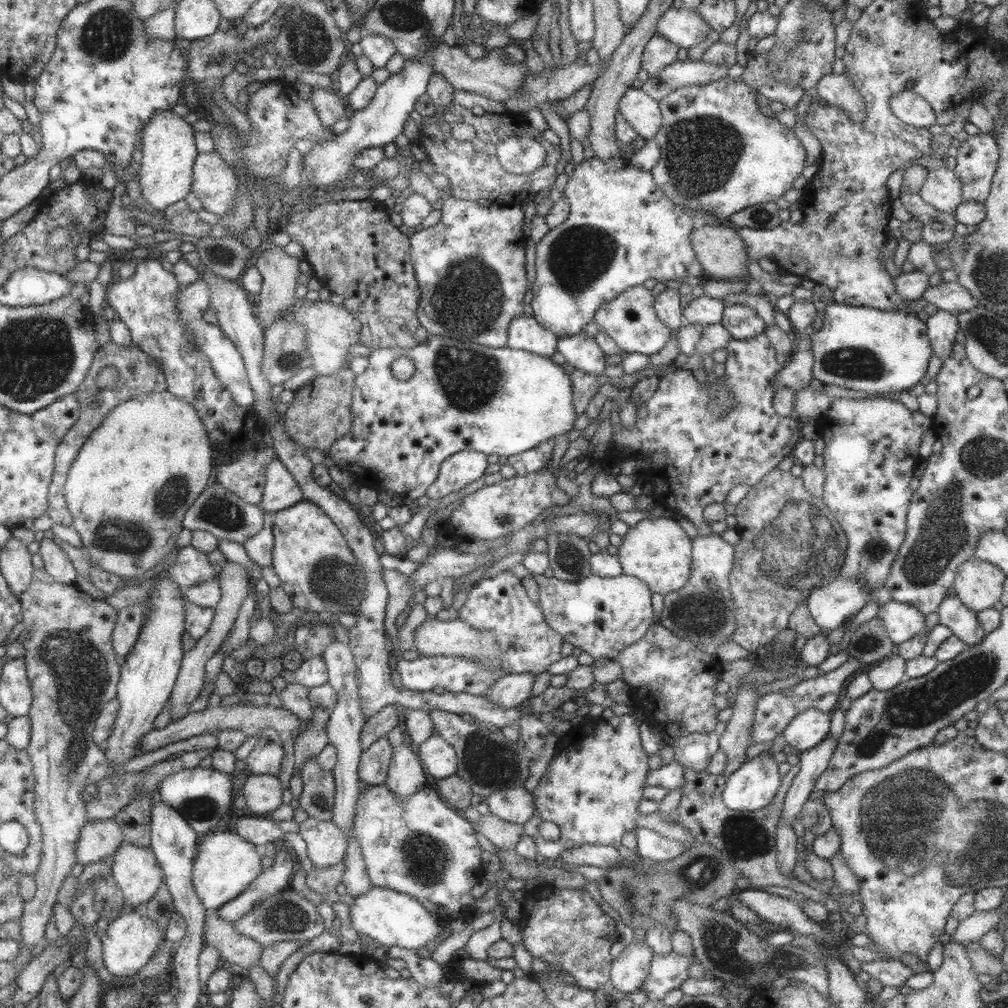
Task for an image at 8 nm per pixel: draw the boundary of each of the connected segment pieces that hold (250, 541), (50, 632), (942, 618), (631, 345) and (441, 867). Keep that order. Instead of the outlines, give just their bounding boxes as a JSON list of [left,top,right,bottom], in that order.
[[242,510,272,567],[9,569,217,970],[936,597,986,646],[591,285,669,356],[352,783,484,920]]

